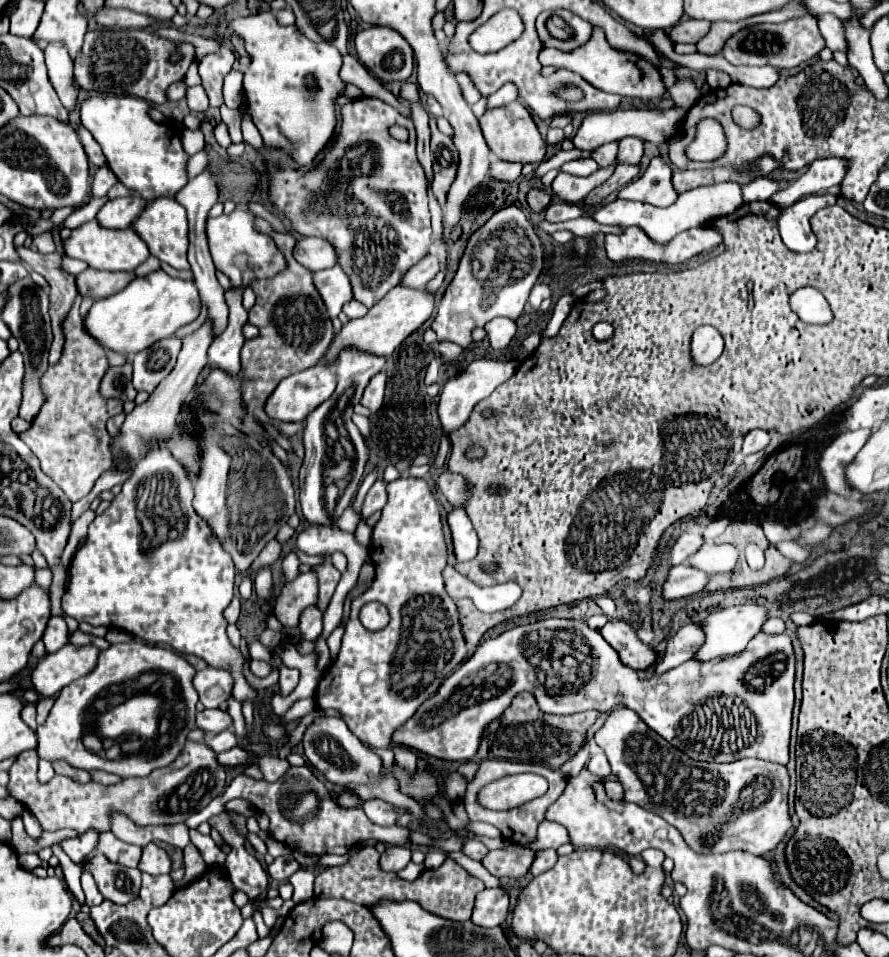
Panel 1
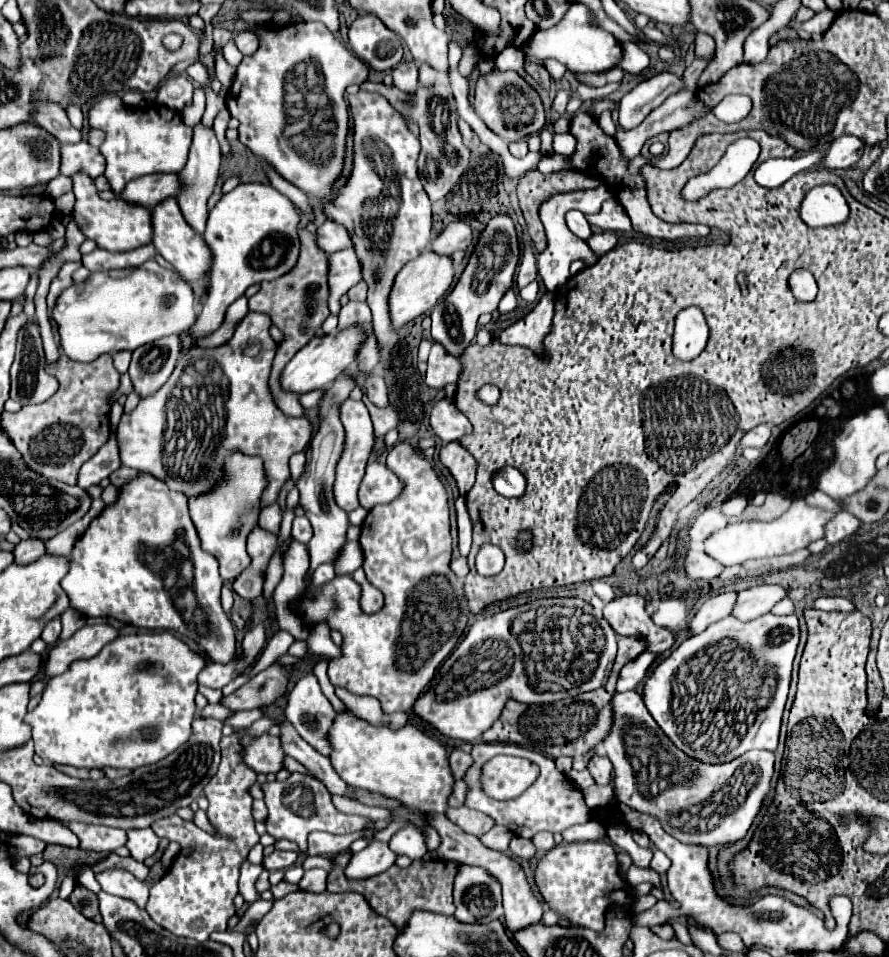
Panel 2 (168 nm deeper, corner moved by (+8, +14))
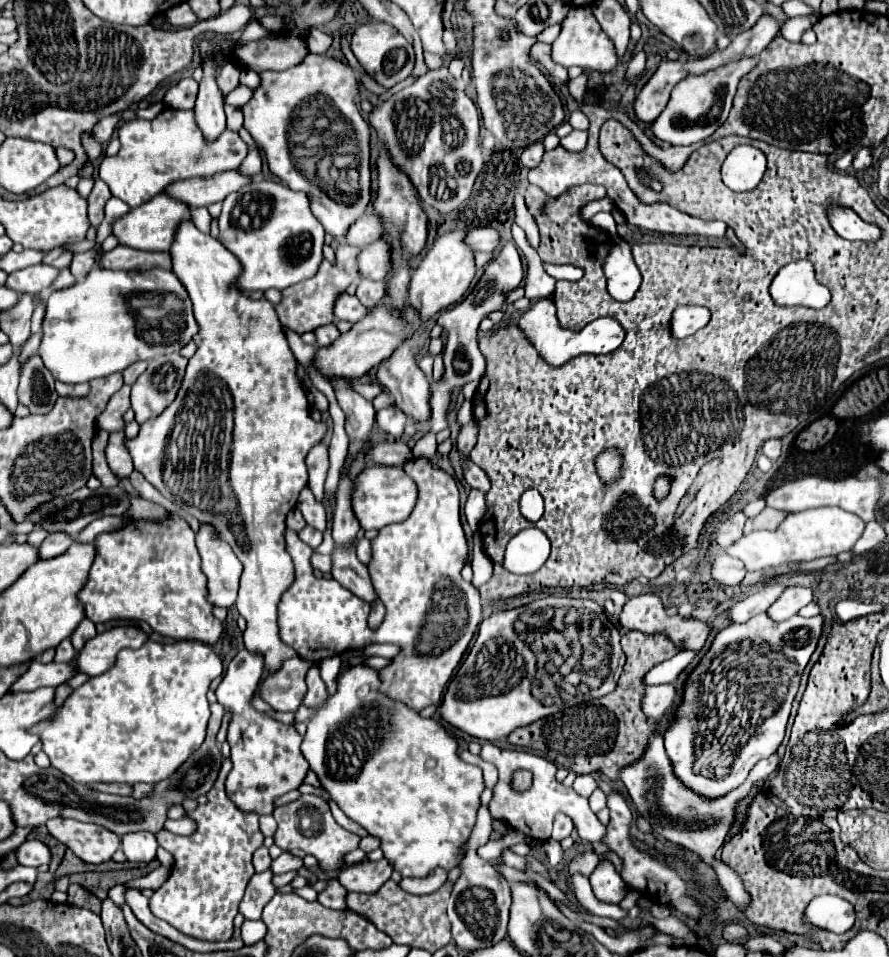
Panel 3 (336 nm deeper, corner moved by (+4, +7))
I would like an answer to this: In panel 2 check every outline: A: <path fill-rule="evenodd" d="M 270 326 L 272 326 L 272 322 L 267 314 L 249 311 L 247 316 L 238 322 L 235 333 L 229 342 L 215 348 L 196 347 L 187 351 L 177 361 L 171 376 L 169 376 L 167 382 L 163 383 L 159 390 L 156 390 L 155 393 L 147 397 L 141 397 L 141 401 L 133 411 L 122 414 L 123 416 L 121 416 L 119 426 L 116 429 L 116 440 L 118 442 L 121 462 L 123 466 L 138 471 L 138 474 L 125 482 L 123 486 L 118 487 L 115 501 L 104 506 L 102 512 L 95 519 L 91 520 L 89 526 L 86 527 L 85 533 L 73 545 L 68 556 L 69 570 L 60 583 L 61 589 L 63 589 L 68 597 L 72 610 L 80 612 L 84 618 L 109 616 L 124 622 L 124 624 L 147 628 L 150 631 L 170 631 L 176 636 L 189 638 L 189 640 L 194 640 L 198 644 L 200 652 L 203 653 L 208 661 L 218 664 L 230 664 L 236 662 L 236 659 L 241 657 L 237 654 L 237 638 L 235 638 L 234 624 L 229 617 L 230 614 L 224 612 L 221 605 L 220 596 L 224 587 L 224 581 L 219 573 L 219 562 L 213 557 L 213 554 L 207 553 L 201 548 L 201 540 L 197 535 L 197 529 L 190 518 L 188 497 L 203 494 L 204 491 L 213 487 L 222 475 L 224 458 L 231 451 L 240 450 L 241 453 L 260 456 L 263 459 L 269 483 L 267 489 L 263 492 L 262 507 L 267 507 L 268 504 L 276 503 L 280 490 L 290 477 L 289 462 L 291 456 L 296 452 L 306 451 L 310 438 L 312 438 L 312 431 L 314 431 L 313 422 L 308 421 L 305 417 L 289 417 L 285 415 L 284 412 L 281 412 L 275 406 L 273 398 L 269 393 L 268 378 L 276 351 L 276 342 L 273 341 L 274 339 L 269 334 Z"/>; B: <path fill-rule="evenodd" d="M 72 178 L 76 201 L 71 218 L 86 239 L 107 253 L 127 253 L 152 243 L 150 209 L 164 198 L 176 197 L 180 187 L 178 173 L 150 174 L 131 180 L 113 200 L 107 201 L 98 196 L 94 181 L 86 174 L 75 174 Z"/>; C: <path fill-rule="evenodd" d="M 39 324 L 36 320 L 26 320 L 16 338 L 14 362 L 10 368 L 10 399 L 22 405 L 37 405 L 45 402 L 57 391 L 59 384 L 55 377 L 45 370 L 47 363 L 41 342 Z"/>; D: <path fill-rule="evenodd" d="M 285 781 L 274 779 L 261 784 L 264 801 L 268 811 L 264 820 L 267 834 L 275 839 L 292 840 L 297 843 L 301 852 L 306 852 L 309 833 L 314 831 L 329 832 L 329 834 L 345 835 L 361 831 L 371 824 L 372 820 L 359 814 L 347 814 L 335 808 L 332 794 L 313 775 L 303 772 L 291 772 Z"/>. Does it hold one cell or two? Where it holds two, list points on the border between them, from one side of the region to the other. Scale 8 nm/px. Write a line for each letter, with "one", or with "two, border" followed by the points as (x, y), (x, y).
A: two, border (138, 472), (153, 473), (168, 487), (182, 491), (188, 496)
B: two, border (115, 197), (143, 205), (149, 209)
C: one
D: one

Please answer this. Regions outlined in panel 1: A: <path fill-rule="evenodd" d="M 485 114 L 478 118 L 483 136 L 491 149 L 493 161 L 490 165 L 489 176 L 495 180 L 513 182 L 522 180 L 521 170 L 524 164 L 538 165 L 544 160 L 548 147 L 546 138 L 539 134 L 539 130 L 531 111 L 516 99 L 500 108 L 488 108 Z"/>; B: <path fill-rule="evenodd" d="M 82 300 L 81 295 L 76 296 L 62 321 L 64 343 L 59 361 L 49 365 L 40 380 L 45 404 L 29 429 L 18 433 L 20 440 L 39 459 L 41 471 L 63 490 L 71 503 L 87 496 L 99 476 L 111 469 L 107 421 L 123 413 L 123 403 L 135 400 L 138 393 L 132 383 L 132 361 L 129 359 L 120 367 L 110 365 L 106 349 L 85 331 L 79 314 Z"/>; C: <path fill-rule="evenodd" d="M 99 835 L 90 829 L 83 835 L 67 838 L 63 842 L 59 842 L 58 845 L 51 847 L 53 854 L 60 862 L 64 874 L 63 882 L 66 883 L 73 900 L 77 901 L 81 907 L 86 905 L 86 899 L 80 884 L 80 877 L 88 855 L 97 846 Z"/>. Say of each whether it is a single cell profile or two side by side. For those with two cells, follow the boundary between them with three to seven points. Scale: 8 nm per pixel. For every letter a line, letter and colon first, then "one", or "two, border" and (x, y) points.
A: two, border (495, 159), (500, 158), (523, 164)
B: two, border (110, 365), (99, 382), (99, 390), (104, 396), (114, 396), (123, 402)
C: two, border (59, 845), (73, 861), (82, 866)

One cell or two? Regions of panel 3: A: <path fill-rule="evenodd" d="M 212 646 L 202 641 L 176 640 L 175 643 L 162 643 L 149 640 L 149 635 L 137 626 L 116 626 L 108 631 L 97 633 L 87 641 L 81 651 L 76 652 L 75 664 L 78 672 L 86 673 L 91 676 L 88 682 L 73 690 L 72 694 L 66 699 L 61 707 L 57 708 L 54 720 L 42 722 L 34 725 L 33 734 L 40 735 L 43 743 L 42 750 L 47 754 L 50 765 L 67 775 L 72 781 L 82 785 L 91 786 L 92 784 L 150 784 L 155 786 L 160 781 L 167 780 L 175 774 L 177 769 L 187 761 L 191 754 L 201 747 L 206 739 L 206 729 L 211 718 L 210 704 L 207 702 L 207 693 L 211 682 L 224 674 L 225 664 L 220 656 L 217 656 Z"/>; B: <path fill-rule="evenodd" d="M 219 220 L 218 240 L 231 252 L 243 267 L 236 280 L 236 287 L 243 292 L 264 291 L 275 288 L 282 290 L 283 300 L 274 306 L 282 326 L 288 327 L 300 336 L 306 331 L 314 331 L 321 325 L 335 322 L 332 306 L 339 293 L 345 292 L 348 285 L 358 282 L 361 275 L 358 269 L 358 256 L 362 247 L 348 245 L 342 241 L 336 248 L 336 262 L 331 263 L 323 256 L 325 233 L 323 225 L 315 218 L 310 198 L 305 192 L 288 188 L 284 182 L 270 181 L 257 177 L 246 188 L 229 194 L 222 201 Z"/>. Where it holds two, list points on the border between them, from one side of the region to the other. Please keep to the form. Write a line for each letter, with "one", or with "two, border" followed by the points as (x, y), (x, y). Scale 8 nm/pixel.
A: two, border (148, 640), (137, 648), (123, 648), (117, 654), (115, 664), (112, 667), (91, 678)
B: two, border (324, 258), (312, 276), (281, 289)

